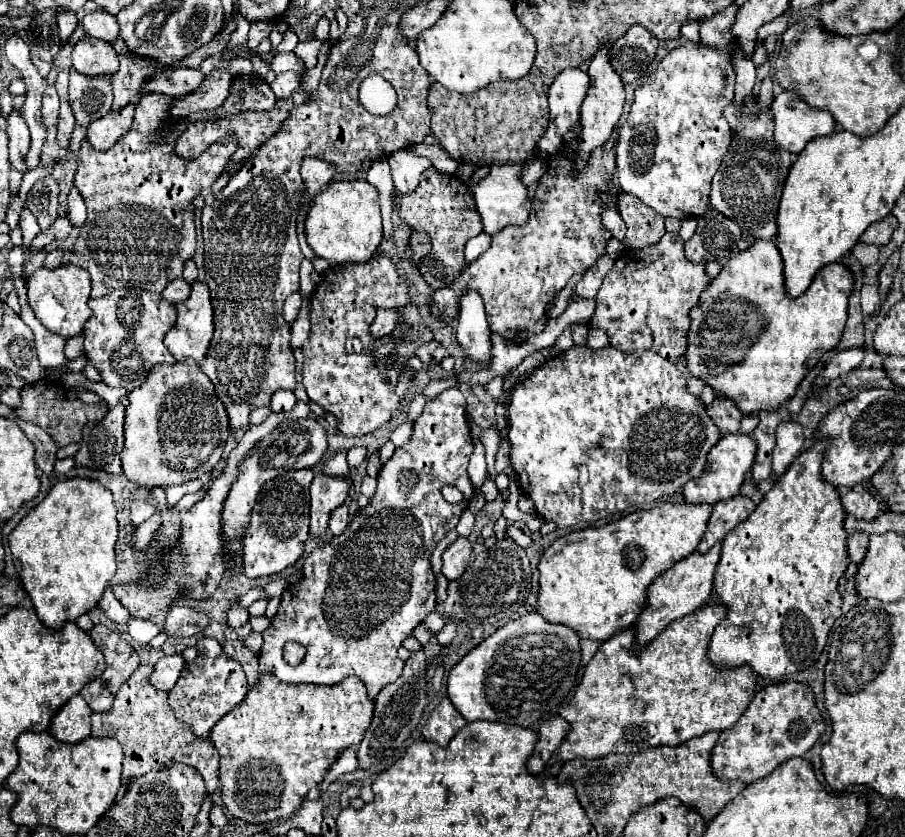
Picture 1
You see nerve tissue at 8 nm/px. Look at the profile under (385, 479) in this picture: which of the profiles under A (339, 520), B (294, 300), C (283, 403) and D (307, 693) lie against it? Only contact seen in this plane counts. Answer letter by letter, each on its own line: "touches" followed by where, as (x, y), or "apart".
A: touches (344, 529)
B: apart
C: apart
D: touches (322, 684)

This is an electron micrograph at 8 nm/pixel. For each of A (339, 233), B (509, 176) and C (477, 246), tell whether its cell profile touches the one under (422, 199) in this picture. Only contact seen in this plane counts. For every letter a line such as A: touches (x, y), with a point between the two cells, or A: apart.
A: apart
B: touches (477, 208)
C: touches (465, 245)

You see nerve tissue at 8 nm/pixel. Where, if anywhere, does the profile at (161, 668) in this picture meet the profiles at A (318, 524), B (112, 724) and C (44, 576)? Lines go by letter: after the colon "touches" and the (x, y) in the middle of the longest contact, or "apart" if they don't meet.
A: apart
B: touches (153, 685)
C: apart

